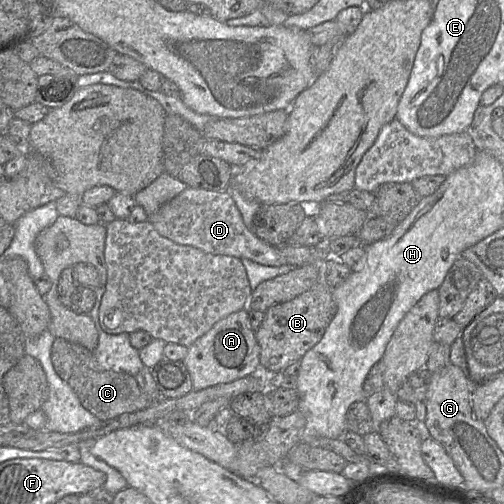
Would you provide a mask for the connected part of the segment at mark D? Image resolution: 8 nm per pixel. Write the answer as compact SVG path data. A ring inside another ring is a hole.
M187 187L148 219L157 232L173 242L215 255L250 259L266 266L283 265L280 247L271 246L246 227L230 191L216 192Z

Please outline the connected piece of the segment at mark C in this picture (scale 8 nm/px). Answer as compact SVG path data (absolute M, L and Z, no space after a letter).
M55 338L51 347L51 360L56 372L73 387L84 408L101 421L143 410L154 402L153 398L140 389L134 376L103 369L98 365L92 351L80 344Z

